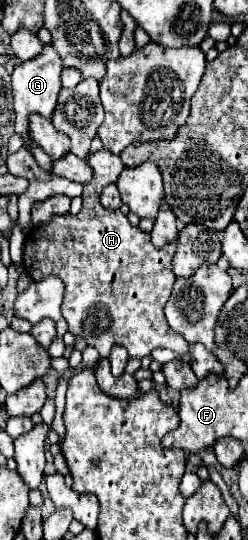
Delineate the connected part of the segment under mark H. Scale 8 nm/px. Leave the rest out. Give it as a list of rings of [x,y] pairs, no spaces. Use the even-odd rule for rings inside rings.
[[[100,149],[88,155],[88,163],[92,167],[92,179],[84,183],[82,193],[82,209],[78,215],[54,215],[48,223],[32,229],[30,239],[24,247],[24,267],[28,275],[38,281],[44,275],[58,275],[64,281],[66,293],[62,303],[62,315],[68,321],[68,329],[76,337],[84,337],[88,345],[96,347],[100,357],[108,357],[112,345],[124,345],[130,357],[146,357],[156,347],[172,349],[180,355],[188,353],[188,343],[182,335],[174,333],[164,319],[164,303],[170,297],[174,285],[172,273],[172,255],[176,251],[176,243],[168,243],[156,249],[150,241],[150,233],[144,233],[140,227],[128,223],[126,215],[120,211],[112,211],[102,207],[100,193],[108,183],[114,183],[124,169],[124,163],[118,155]]]

